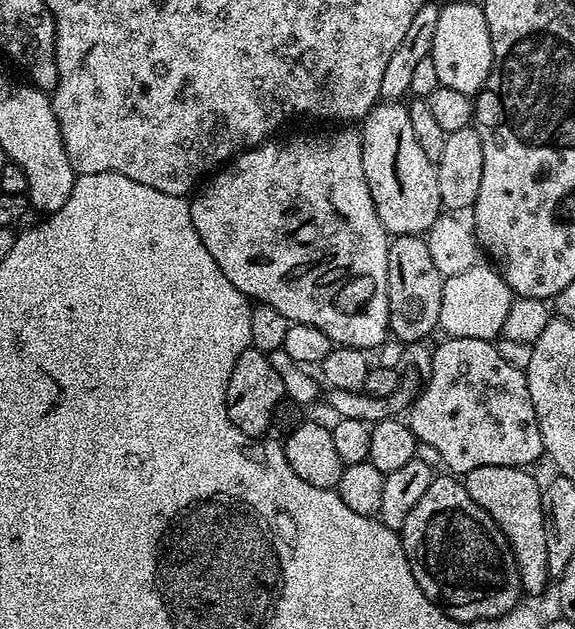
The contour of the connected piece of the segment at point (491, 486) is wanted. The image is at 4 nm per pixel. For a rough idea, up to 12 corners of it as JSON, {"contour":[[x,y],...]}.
{"contour":[[527,469],[463,475],[470,500],[506,536],[523,593],[550,575],[542,486]]}

